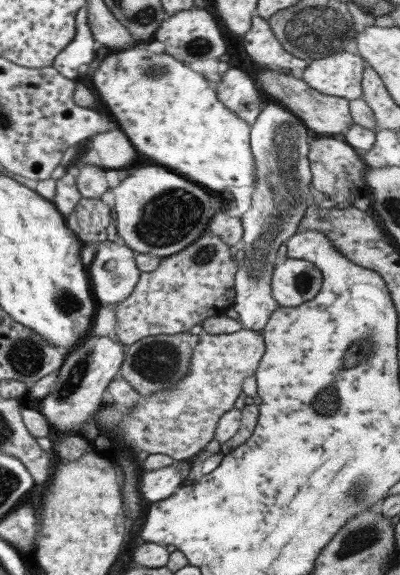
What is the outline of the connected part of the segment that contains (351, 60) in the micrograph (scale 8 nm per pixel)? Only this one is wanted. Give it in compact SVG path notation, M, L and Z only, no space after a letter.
M340 50L310 62L302 73L302 79L323 95L359 99L366 68L367 63L361 56Z

